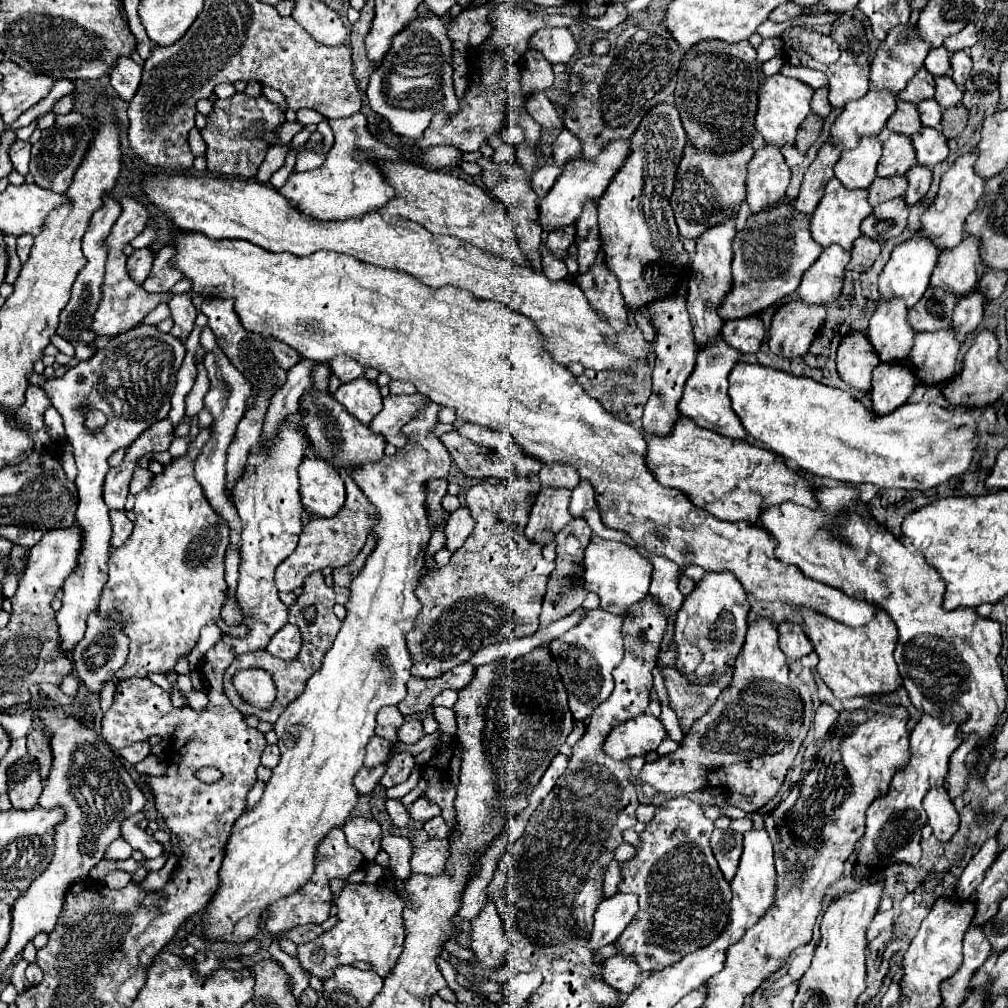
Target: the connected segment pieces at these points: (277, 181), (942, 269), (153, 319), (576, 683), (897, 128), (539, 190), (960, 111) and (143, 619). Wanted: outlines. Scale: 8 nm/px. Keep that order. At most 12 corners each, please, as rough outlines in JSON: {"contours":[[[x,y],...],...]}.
{"contours":[[[287,154],[283,168],[279,168],[269,184],[281,188],[295,166],[295,154]],[[977,238],[939,254],[931,286],[967,296],[985,272]],[[167,304],[157,306],[141,324],[157,326],[171,316]],[[591,610],[549,642],[573,720],[613,690],[623,616]],[[899,100],[889,118],[891,132],[911,136],[921,130],[919,110]],[[541,166],[533,172],[533,190],[545,198],[561,174],[559,166]],[[963,104],[943,110],[941,132],[957,138],[967,126]],[[201,428],[135,496],[99,610],[119,680],[167,674],[225,604]]]}

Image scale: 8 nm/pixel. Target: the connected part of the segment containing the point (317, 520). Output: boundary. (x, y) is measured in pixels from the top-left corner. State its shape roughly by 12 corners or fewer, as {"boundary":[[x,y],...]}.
{"boundary":[[353,478],[333,518],[309,512],[299,544],[275,572],[279,590],[349,564],[377,524]]}

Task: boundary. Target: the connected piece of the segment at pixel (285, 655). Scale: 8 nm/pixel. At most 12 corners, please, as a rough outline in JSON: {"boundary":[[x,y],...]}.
{"boundary":[[285,624],[269,642],[271,656],[293,660],[301,648],[297,626]]}

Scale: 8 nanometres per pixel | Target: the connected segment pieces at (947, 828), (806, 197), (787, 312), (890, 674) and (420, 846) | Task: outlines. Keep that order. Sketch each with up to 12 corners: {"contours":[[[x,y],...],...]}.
{"contours":[[[943,786],[923,798],[929,826],[939,842],[959,828],[959,814]],[[827,142],[805,172],[793,206],[807,218],[833,178],[841,150]],[[783,304],[771,322],[771,352],[805,356],[817,338],[823,306]],[[797,610],[837,698],[901,688],[897,628],[861,630]],[[411,830],[412,874],[437,876],[449,858],[447,840]]]}

